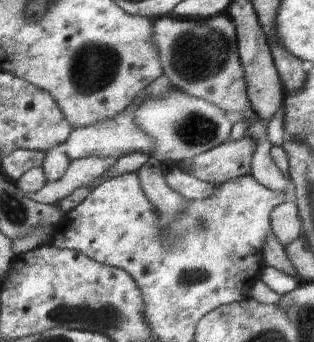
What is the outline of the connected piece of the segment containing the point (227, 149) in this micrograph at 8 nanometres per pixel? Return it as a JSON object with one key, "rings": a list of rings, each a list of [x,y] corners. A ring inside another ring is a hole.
{"rings":[[[244,136],[237,141],[229,139],[219,146],[194,156],[188,161],[182,161],[184,162],[184,170],[182,171],[199,180],[211,183],[212,185],[218,185],[250,173],[249,165],[253,149],[254,141],[250,137]]]}

